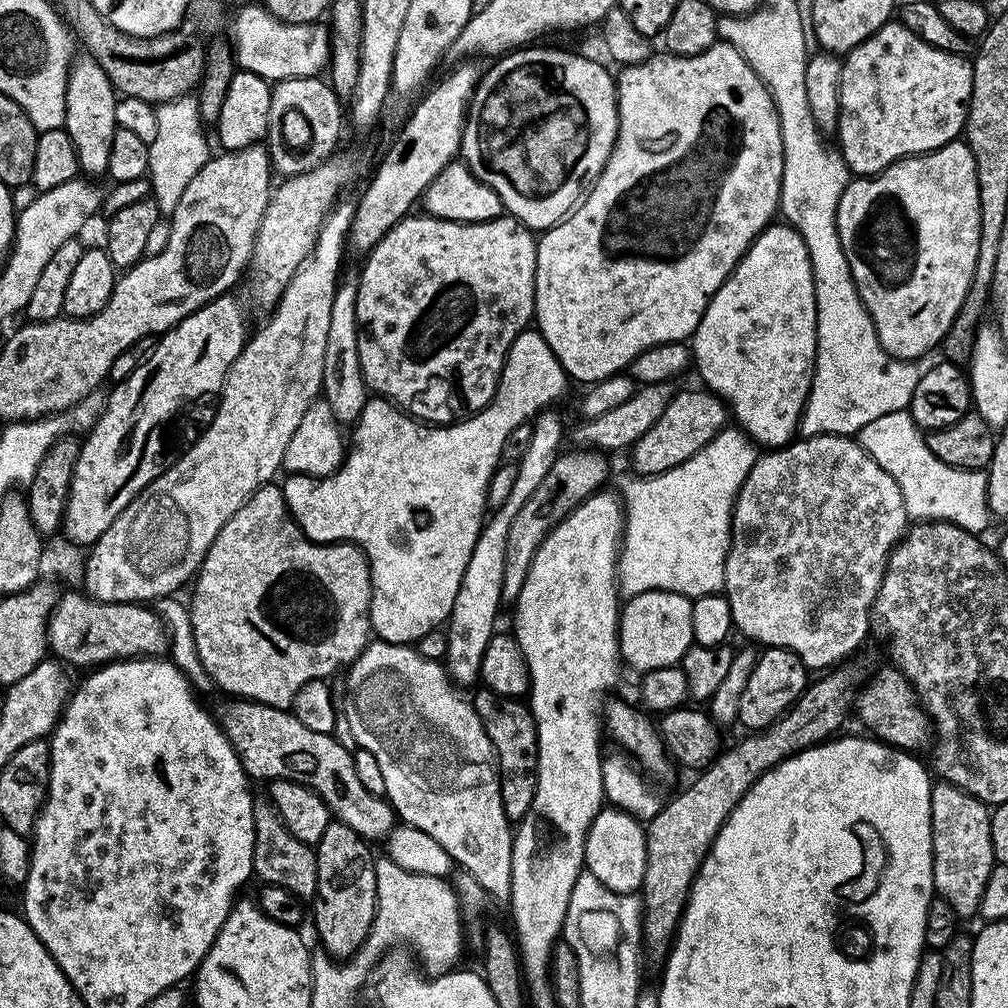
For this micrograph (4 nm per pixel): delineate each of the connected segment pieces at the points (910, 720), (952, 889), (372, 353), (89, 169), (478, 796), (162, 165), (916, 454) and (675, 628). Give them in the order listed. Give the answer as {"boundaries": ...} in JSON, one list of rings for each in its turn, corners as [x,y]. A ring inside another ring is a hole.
{"boundaries":[[[[887,667],[881,670],[880,676],[873,675],[857,692],[854,703],[855,719],[857,716],[869,728],[865,729],[884,744],[891,744],[902,752],[919,753],[919,748],[929,747],[934,725],[912,688],[912,683],[900,673],[899,668]]],[[[937,779],[930,794],[932,823],[932,886],[937,897],[951,906],[957,917],[975,917],[980,910],[982,890],[990,882],[997,861],[991,841],[992,812],[989,805],[966,790]]],[[[409,214],[398,221],[389,232],[367,253],[364,269],[359,269],[358,286],[358,358],[362,362],[362,374],[369,389],[377,397],[391,400],[409,416],[427,422],[432,426],[455,424],[474,412],[480,412],[492,401],[492,395],[500,381],[504,369],[504,359],[508,356],[514,338],[533,323],[536,311],[536,242],[533,229],[525,228],[519,220],[502,214],[496,220],[481,224],[459,224],[453,220],[439,220],[427,214]]],[[[80,54],[73,59],[68,70],[66,86],[66,118],[64,131],[74,142],[74,150],[78,154],[80,172],[88,178],[100,178],[108,170],[111,143],[116,133],[116,101],[118,93],[112,87],[110,78],[106,78],[106,70],[98,66],[96,59],[87,54]]],[[[379,638],[373,639],[364,647],[360,657],[347,669],[346,675],[348,675],[348,697],[342,700],[342,719],[350,722],[350,734],[354,734],[356,748],[365,748],[370,754],[374,754],[374,758],[378,761],[378,766],[382,770],[382,779],[386,781],[384,796],[392,805],[397,817],[403,823],[430,834],[430,838],[434,838],[434,842],[438,842],[438,846],[442,846],[442,850],[446,850],[446,854],[450,854],[453,862],[459,867],[461,864],[460,868],[477,880],[492,900],[507,901],[512,895],[512,837],[514,828],[506,818],[506,810],[502,810],[500,770],[496,766],[496,751],[478,718],[471,699],[460,693],[463,691],[450,679],[445,665],[441,661],[422,658],[419,650],[407,644],[388,644]]],[[[195,95],[180,96],[156,108],[158,138],[148,150],[148,176],[152,181],[154,199],[161,209],[171,210],[182,198],[182,190],[190,186],[190,178],[206,166],[210,159],[208,140],[204,137],[206,125],[200,118]]],[[[907,412],[882,414],[874,422],[866,422],[858,434],[858,443],[898,482],[902,490],[902,502],[906,502],[906,514],[912,522],[943,522],[976,534],[990,521],[988,510],[988,478],[983,471],[955,468],[942,462],[928,449],[925,433]]],[[[683,591],[643,592],[631,597],[621,607],[620,654],[625,665],[633,664],[640,674],[662,666],[679,665],[680,659],[694,642],[690,626],[692,600],[684,595]]]]}

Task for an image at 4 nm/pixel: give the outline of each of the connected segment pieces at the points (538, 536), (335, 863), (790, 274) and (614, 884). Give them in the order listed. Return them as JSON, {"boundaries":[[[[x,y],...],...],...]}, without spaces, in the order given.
{"boundaries":[[[[595,450],[571,451],[556,457],[554,466],[550,466],[546,478],[542,478],[538,490],[526,498],[526,506],[522,506],[514,522],[510,522],[510,534],[506,537],[506,570],[502,574],[502,601],[505,605],[515,605],[526,582],[526,574],[530,574],[536,547],[552,531],[552,527],[569,516],[587,496],[594,495],[607,485],[604,483],[608,480],[609,457],[605,453]]],[[[337,820],[328,824],[325,833],[316,845],[316,861],[318,862],[318,886],[314,897],[314,924],[323,947],[328,955],[347,958],[359,952],[372,928],[377,906],[377,872],[376,858],[372,856],[369,843],[362,839],[356,831],[351,830]]],[[[773,222],[756,237],[748,247],[748,253],[738,261],[736,269],[729,274],[727,280],[712,296],[712,301],[706,306],[702,318],[698,322],[695,332],[690,337],[691,359],[694,368],[700,371],[703,387],[707,391],[716,393],[730,409],[734,420],[745,436],[761,449],[775,450],[792,443],[800,426],[800,414],[804,410],[804,403],[808,401],[808,391],[812,389],[812,369],[816,367],[816,295],[814,294],[814,274],[810,266],[810,254],[806,250],[806,242],[800,233],[787,222]]],[[[601,808],[586,834],[584,851],[586,871],[594,874],[594,878],[598,878],[602,886],[606,886],[606,890],[614,890],[627,896],[639,893],[643,889],[646,874],[646,828],[634,817],[632,812],[624,812],[620,808]]]]}

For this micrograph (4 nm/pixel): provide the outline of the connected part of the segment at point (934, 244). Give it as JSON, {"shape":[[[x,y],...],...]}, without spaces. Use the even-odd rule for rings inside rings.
{"shape":[[[957,138],[933,152],[896,160],[876,176],[849,179],[838,202],[836,225],[846,262],[850,262],[850,274],[866,310],[872,315],[882,346],[894,358],[919,361],[919,356],[926,355],[948,335],[978,254],[978,174],[970,146]]]}

